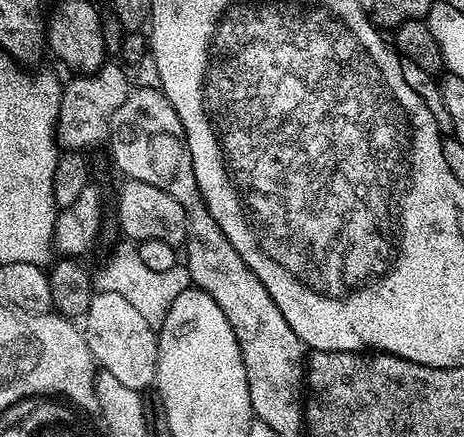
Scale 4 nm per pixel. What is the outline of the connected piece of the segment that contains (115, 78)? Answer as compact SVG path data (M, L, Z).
M112 63L103 64L91 75L73 76L73 80L63 86L57 123L58 143L63 150L88 151L109 138L111 118L124 105L132 90L129 74L123 71L125 68Z

